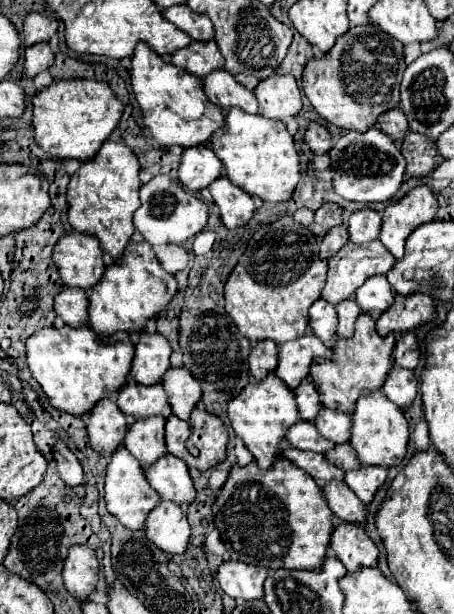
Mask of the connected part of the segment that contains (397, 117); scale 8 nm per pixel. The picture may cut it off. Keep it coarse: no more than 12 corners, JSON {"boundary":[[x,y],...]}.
{"boundary":[[400,109],[380,115],[378,127],[400,145],[408,121]]}

